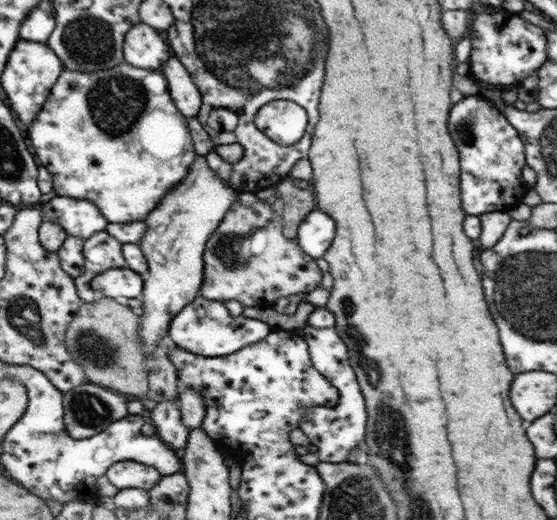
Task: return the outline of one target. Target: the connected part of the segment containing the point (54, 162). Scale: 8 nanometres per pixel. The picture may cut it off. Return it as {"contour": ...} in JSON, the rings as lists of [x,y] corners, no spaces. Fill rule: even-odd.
{"contour":[[[125,63],[107,70],[89,73],[63,69],[63,78],[58,79],[59,86],[55,86],[55,94],[51,94],[51,102],[47,102],[47,110],[43,110],[43,114],[38,114],[39,118],[35,117],[34,122],[27,128],[39,162],[43,162],[42,166],[50,172],[53,178],[52,189],[57,192],[57,196],[83,198],[83,200],[93,202],[109,223],[137,222],[147,219],[147,215],[157,207],[157,203],[161,202],[171,189],[177,187],[187,177],[189,168],[198,155],[187,124],[188,119],[179,112],[172,101],[167,79],[162,70],[143,69]]]}

